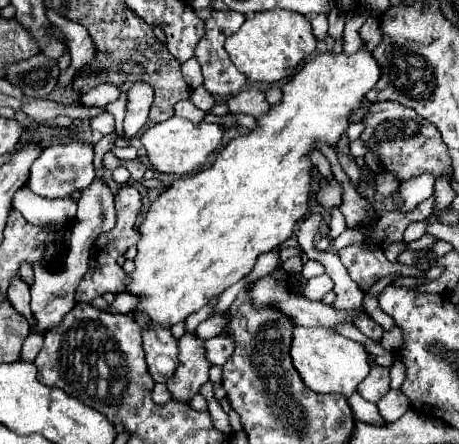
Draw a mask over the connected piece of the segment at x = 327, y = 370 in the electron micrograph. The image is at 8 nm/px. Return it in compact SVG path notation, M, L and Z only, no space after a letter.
M294 327L290 357L304 385L316 393L340 393L348 399L356 391L358 383L370 373L364 345L350 341L326 327Z

